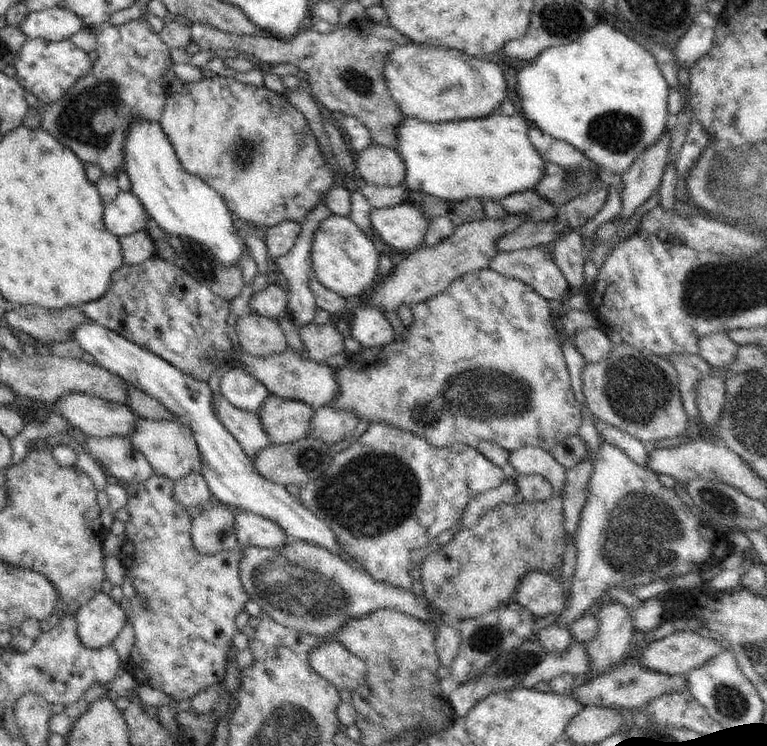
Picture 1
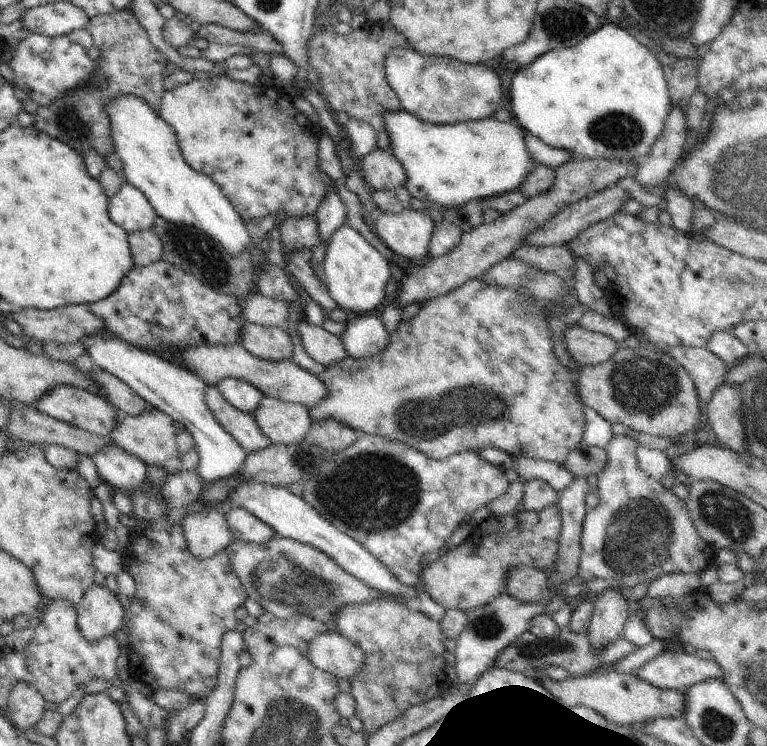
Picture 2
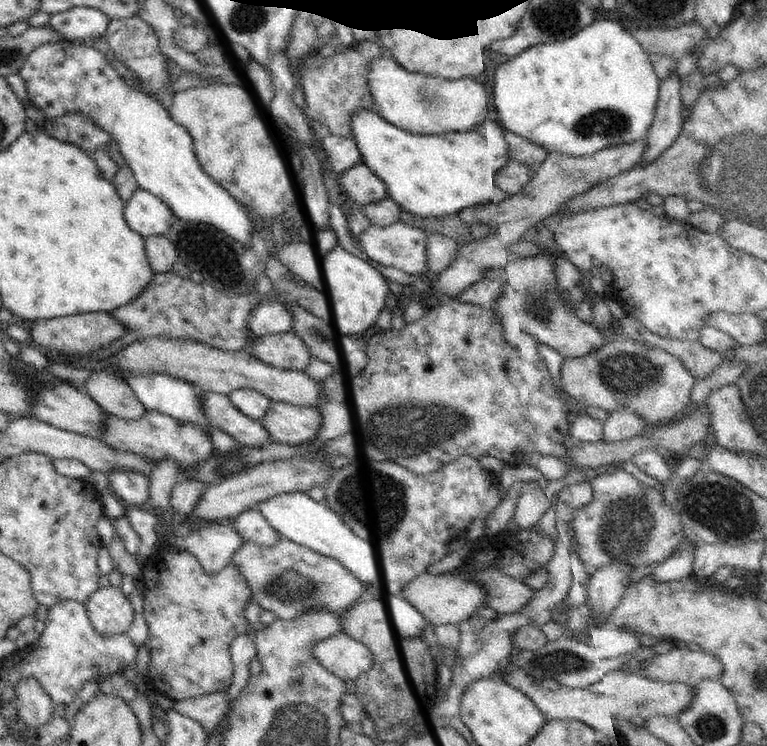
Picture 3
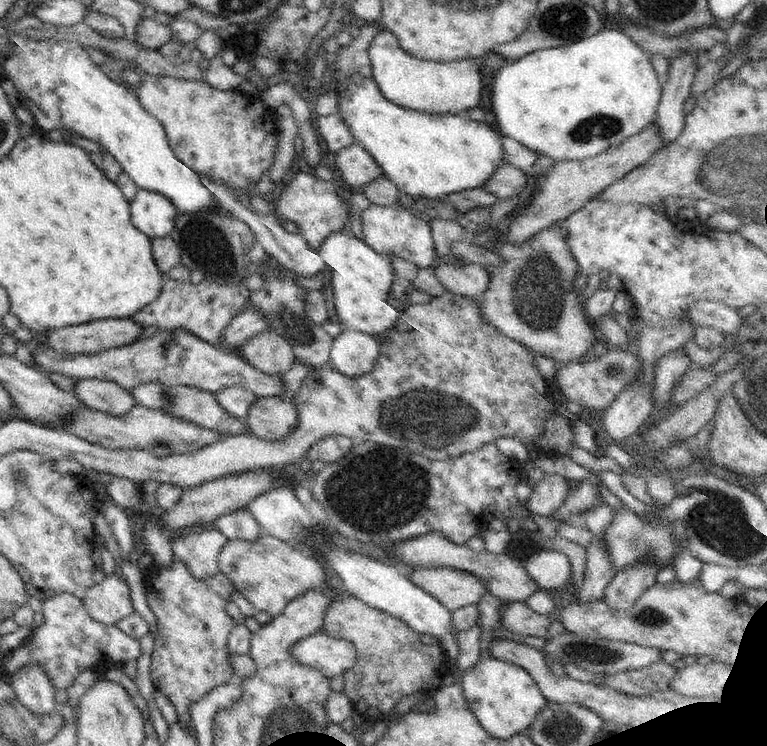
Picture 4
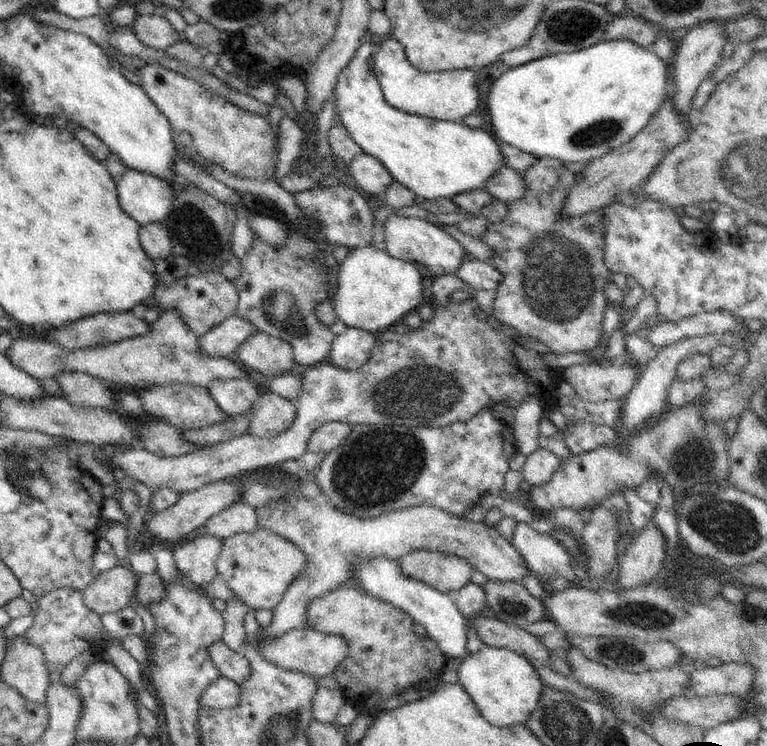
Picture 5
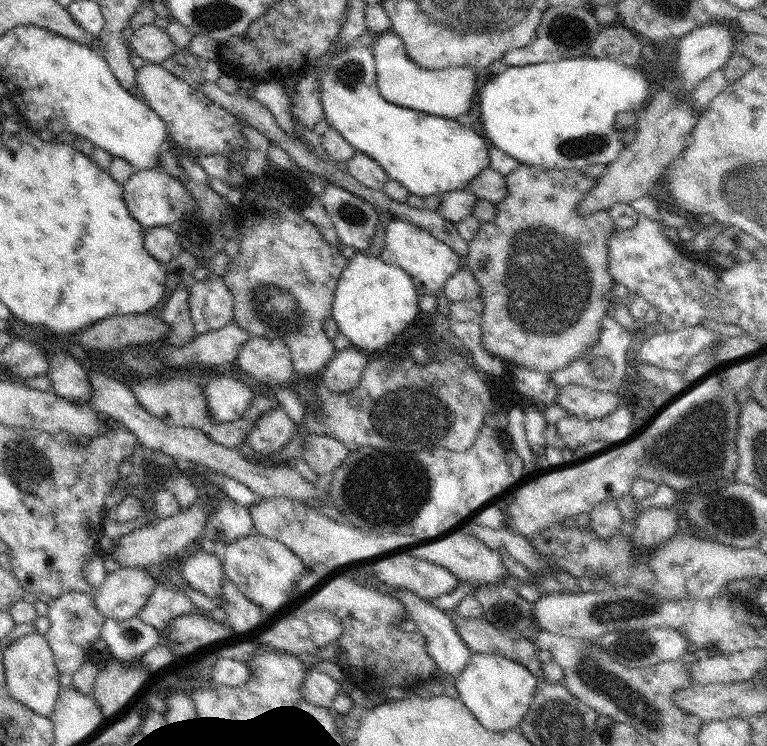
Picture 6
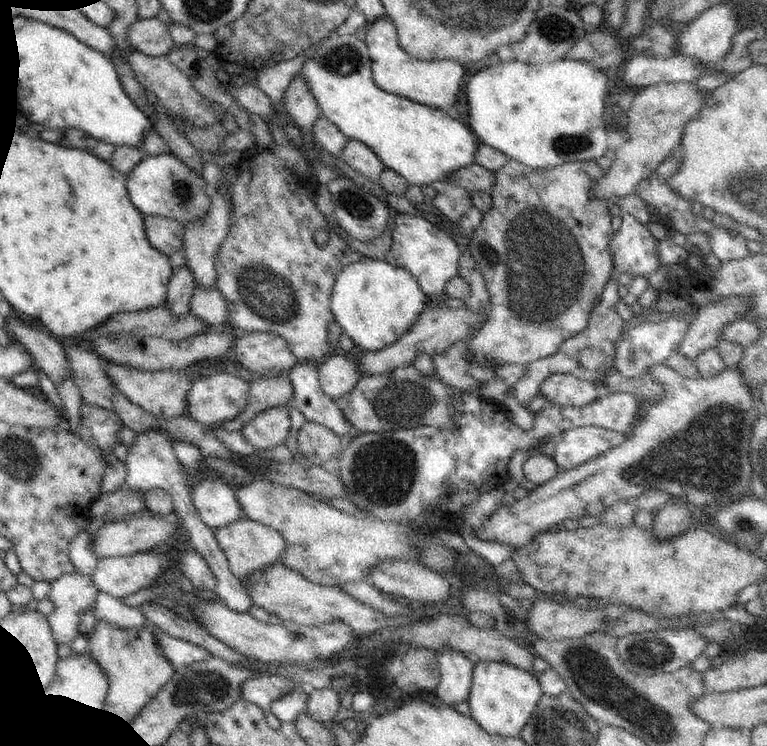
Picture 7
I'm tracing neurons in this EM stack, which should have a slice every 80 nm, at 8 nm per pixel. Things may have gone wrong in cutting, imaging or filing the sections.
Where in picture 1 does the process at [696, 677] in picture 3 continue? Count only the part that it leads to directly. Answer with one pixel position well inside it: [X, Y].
[679, 654]

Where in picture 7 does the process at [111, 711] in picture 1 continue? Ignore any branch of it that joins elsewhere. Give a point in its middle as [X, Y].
[136, 668]

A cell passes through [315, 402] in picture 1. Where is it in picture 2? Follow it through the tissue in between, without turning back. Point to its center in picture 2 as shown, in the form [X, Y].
[284, 380]

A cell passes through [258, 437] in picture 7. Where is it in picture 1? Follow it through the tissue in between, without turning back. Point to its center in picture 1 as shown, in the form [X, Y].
[286, 421]

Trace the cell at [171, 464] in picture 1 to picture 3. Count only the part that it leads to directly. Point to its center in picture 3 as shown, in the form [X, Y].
[155, 435]

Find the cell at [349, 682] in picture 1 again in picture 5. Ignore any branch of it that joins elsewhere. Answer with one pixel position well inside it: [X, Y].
[318, 654]

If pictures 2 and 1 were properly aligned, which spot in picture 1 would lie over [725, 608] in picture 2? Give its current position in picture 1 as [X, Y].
[735, 596]

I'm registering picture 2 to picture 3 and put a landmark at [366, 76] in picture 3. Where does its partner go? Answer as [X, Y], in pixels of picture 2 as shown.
[379, 61]

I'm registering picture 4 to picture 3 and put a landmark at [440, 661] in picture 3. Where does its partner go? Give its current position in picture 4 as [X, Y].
[452, 646]

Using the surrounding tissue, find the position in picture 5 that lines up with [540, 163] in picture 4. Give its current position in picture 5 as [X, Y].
[556, 165]

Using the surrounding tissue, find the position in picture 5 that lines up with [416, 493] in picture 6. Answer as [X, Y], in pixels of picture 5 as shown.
[412, 462]

